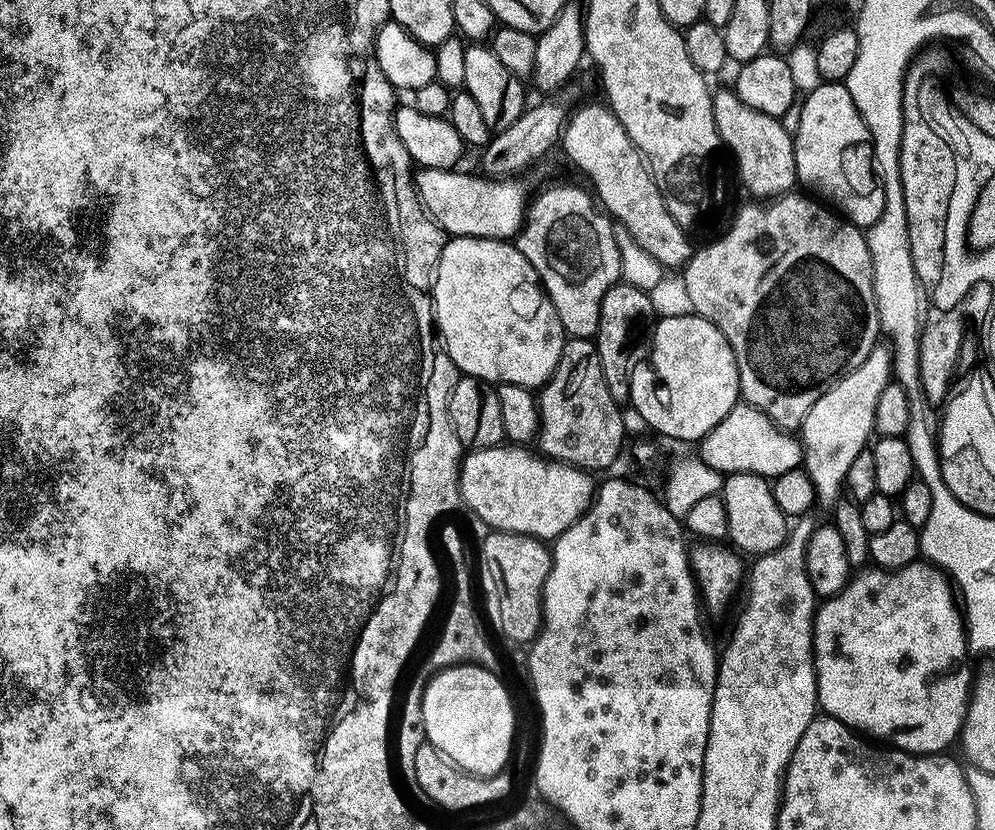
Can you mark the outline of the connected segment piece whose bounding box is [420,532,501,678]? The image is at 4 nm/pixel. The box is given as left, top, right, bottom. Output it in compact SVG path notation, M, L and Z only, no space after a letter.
M448 532L444 536L444 544L448 547L448 560L452 563L452 572L456 575L456 597L452 600L452 609L448 612L448 621L440 632L440 641L432 648L432 653L424 660L420 672L424 678L431 678L438 672L445 672L447 668L461 666L475 666L484 668L488 672L499 673L500 660L484 633L484 624L480 621L480 612L476 609L476 600L472 597L472 584L468 579L472 576L472 568L459 548L460 536L456 532Z

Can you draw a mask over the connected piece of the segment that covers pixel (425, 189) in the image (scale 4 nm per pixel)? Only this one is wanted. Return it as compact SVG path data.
M419 169L418 197L437 227L449 237L465 236L468 240L508 240L511 236L512 239L519 237L530 207L528 192L519 184L521 181L516 178L490 180L480 174L467 176L460 171Z

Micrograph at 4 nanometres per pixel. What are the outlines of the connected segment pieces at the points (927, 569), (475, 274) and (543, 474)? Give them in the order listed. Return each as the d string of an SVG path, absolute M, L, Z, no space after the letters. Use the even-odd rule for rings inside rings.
M927 562L911 564L909 568L904 568L900 572L871 571L864 572L861 576L860 573L853 575L842 594L833 596L832 599L825 600L819 605L814 625L814 663L820 689L819 707L827 715L833 716L838 722L842 722L847 728L852 729L853 732L863 734L876 742L887 742L893 749L910 752L913 756L939 756L947 753L948 747L955 740L961 739L964 722L968 719L970 693L974 687L973 681L969 677L967 680L966 677L960 676L964 663L967 662L968 656L970 657L970 649L966 621L962 615L961 605L958 603L957 593L950 583L949 577L939 568Z
M522 258L516 260L439 261L431 291L434 324L439 339L448 349L448 359L456 363L465 377L487 380L493 386L513 384L529 390L543 389L562 362L566 333L550 298L544 293L534 266Z
M481 448L463 457L460 465L460 499L484 524L496 532L533 536L555 542L570 526L588 515L596 499L598 484L593 473L560 464L524 448Z

